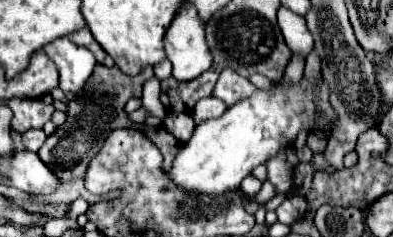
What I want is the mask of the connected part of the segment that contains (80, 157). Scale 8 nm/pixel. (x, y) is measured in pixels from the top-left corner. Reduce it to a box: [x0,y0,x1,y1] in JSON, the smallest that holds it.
[35,63,153,205]

